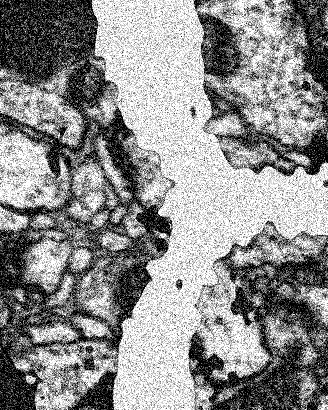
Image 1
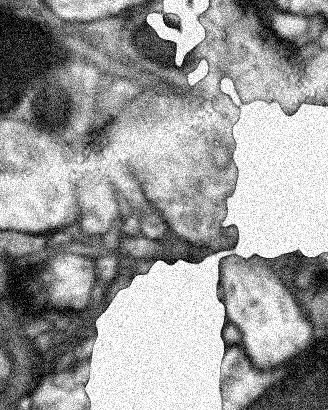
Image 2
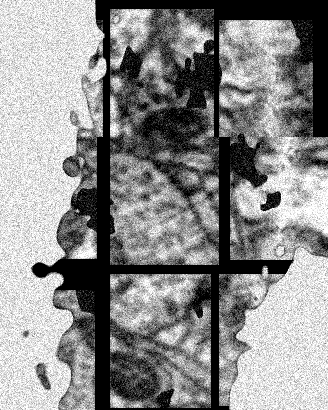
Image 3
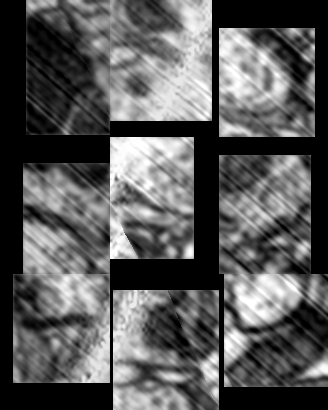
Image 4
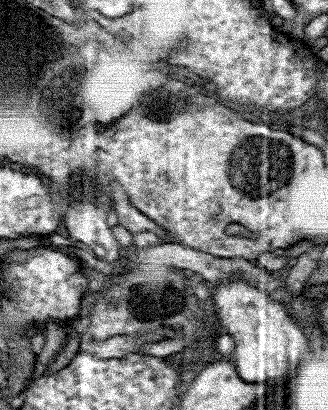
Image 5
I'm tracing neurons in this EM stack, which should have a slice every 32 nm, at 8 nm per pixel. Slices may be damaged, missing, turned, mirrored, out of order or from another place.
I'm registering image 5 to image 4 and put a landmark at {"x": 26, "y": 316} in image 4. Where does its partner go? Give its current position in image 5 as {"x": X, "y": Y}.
{"x": 7, "y": 316}

